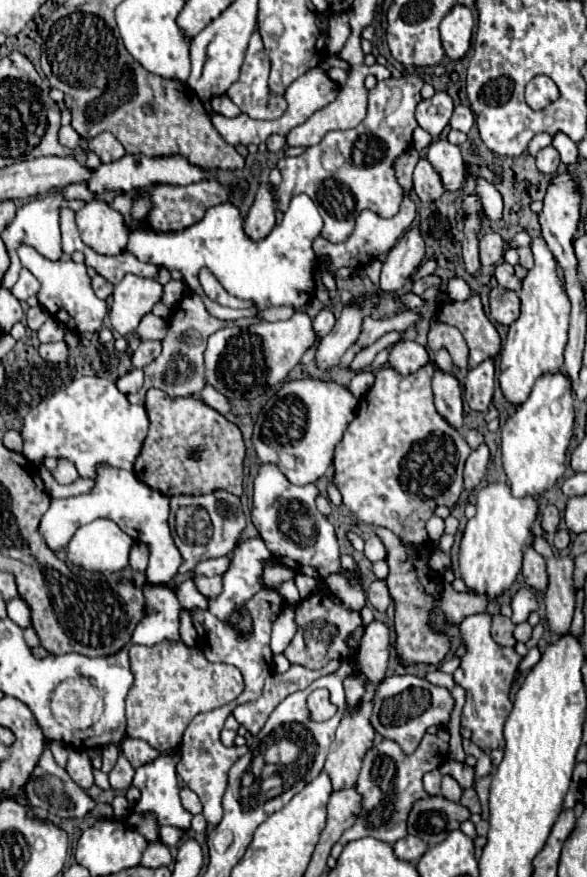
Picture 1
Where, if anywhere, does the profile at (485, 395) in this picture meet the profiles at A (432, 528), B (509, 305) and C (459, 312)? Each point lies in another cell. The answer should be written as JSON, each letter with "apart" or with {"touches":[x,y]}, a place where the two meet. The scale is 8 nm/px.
{"A":"apart","B":"apart","C":{"touches":[480,363]}}

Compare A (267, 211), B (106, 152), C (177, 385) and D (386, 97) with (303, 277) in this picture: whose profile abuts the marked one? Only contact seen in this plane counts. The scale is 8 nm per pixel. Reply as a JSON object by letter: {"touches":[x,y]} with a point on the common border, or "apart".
{"A":{"touches":[251,237]},"B":"apart","C":{"touches":[206,307]},"D":{"touches":[314,204]}}

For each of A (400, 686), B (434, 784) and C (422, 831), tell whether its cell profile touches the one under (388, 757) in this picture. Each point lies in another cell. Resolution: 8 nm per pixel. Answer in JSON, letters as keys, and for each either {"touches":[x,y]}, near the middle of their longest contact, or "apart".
{"A":{"touches":[400,745]},"B":{"touches":[422,781]},"C":{"touches":[409,812]}}

